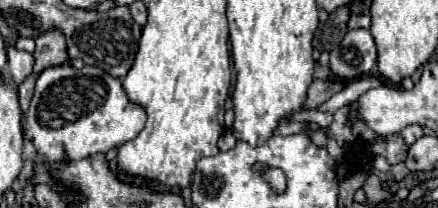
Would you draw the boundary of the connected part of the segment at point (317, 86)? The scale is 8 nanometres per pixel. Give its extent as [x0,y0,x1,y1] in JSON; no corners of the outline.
[303,79,349,109]

